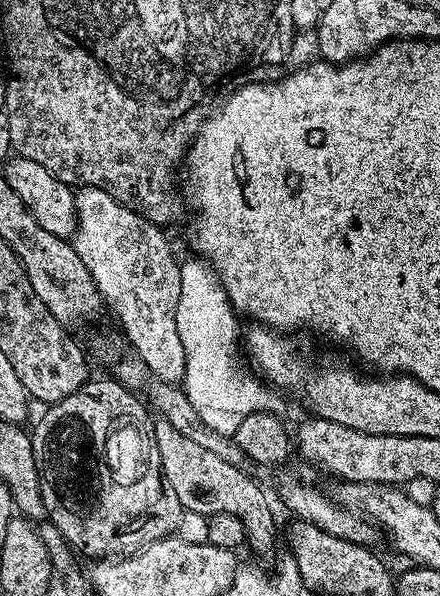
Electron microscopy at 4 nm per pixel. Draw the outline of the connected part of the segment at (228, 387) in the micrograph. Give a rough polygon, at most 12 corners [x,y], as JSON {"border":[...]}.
{"border":[[183,265],[183,388],[225,437],[284,396],[241,366],[239,317],[216,271]]}

